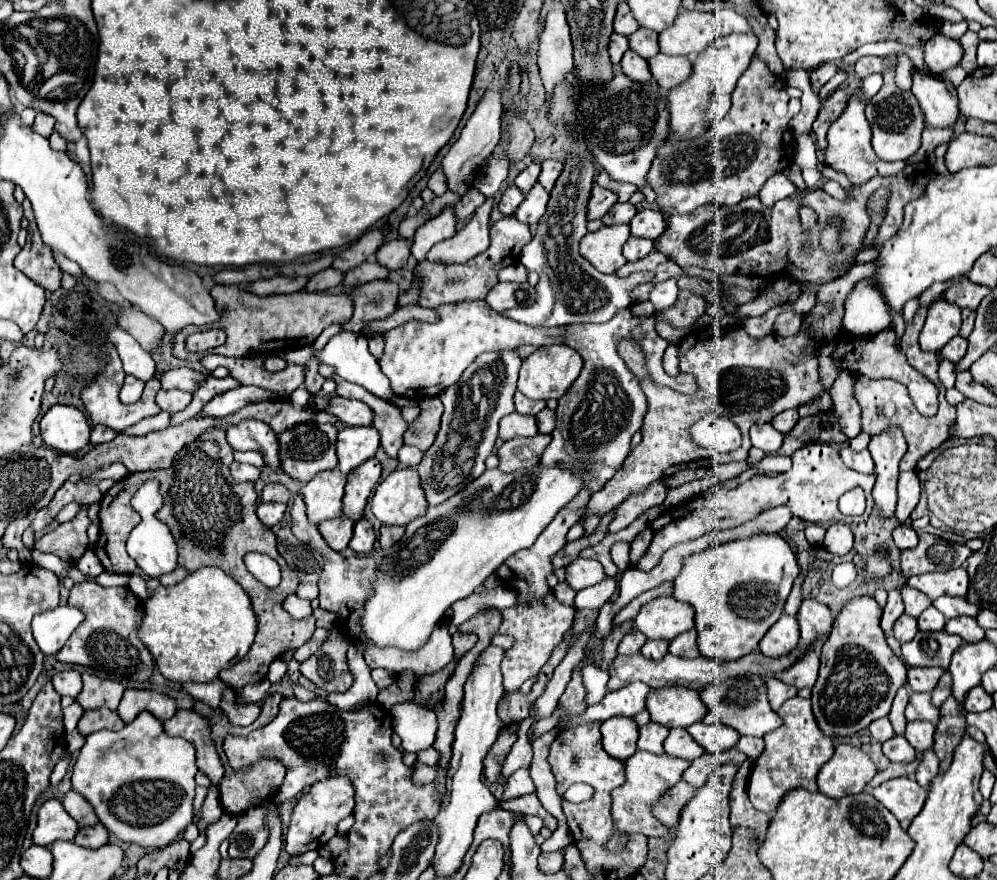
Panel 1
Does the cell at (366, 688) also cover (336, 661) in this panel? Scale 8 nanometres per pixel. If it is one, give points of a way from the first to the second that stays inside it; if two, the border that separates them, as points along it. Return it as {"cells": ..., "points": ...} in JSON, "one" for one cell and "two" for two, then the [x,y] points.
{"cells":"two","points":[[328,693],[346,692],[353,685],[354,678],[351,672],[349,671],[349,665],[347,663],[347,651],[353,640]]}

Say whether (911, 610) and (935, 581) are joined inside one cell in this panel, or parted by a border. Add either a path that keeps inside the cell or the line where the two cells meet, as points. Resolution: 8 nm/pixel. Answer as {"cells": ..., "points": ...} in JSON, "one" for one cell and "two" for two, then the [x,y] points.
{"cells":"two","points":[[906,583],[908,586],[911,586],[912,588],[915,588],[916,590],[923,592],[926,596],[928,596],[930,600],[933,601]]}

